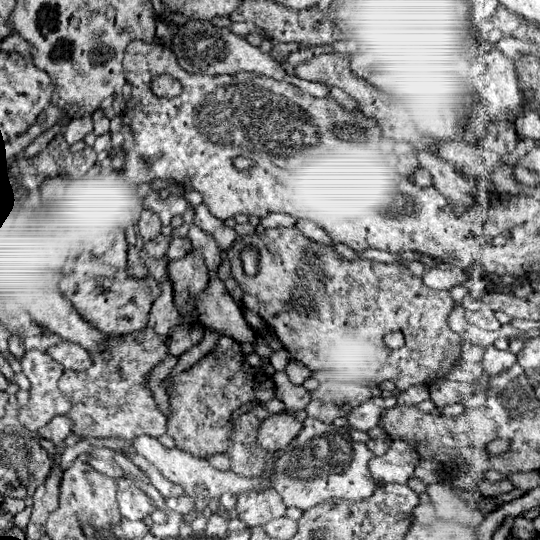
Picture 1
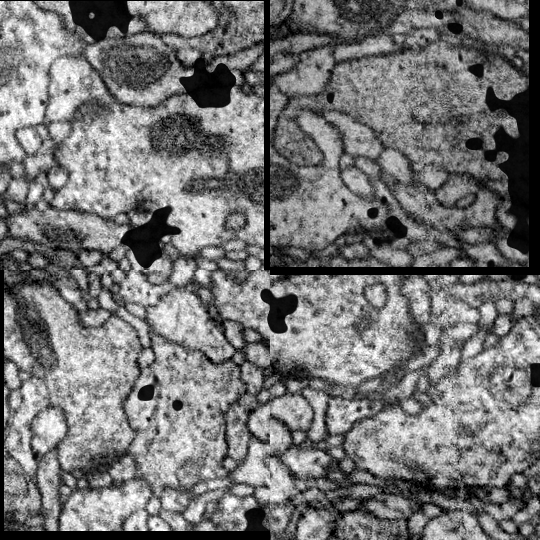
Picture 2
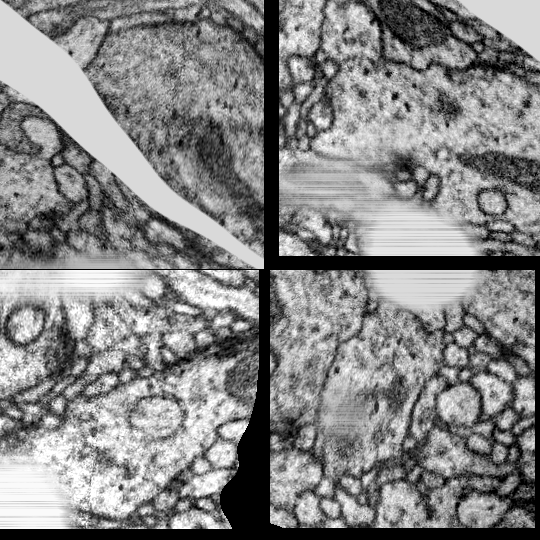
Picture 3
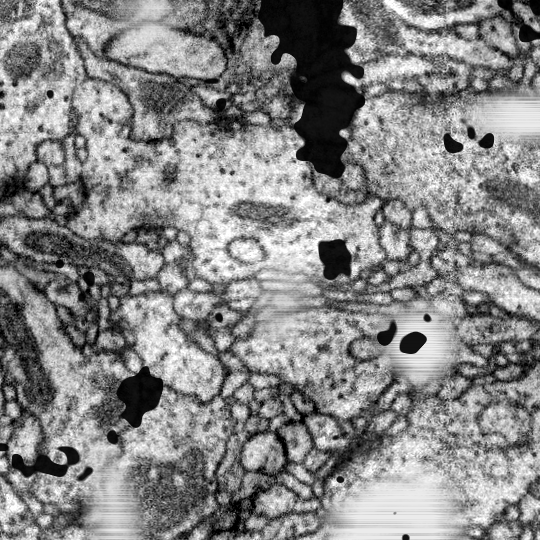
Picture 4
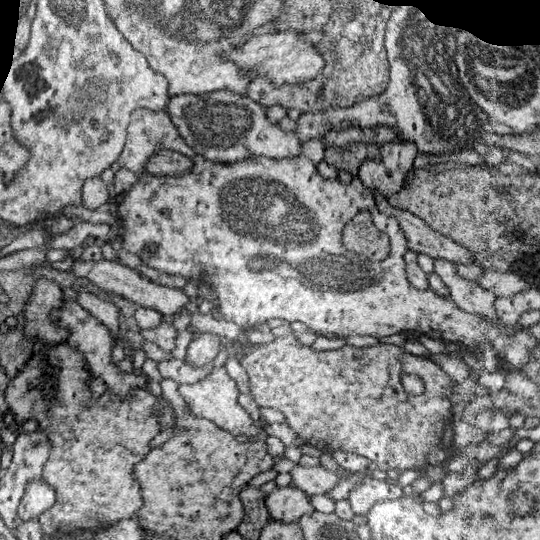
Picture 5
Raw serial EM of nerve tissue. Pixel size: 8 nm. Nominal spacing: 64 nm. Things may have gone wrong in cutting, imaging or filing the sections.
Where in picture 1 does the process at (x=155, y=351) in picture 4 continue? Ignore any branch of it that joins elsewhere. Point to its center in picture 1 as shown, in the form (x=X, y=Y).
(x=216, y=309)

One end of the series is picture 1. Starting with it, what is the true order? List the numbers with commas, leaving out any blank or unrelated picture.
1, 5, 2, 3, 4

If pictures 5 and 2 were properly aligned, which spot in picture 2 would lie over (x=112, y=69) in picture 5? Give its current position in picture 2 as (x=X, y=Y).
(x=27, y=30)

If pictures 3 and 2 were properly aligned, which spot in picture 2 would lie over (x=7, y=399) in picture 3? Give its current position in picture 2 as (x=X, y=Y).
(x=360, y=386)

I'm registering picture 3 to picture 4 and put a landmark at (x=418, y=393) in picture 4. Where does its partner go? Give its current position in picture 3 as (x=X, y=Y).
(x=72, y=383)

